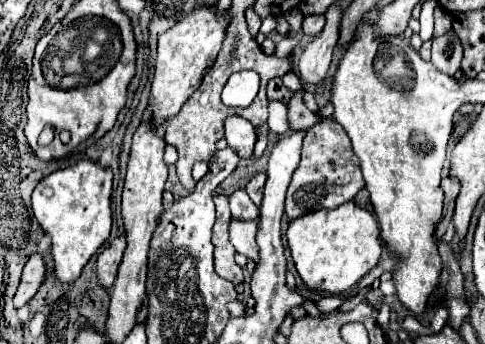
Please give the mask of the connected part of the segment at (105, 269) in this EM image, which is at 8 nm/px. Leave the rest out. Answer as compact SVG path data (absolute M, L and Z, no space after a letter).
M117 237L113 239L103 251L101 255L97 257L97 279L99 283L109 289L117 277L117 269L119 269L119 263L121 263L121 257L123 257L123 251L125 251L125 237Z

